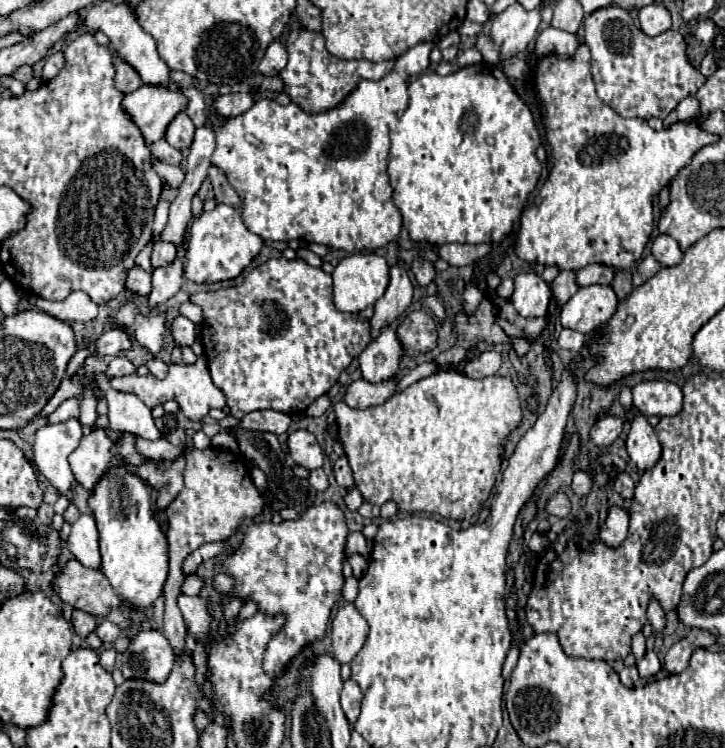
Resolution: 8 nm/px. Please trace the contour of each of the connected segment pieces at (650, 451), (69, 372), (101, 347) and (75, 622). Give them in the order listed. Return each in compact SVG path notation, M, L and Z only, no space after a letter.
M638 415L632 421L632 429L626 439L626 449L628 449L632 463L638 465L638 471L652 469L658 463L662 447L658 443L658 437L652 425L646 421L644 415Z
M84 341L84 347L78 349L78 353L70 359L70 363L68 363L68 367L66 367L66 377L72 377L72 375L76 373L76 369L78 369L78 365L80 365L88 355L90 355L90 351L88 351L88 341Z
M114 327L114 329L108 329L100 335L98 343L96 343L96 349L98 353L102 355L116 355L118 351L126 351L132 347L132 339L130 335L120 329L120 327Z
M78 609L72 611L72 627L80 637L88 637L96 629L96 625L98 625L98 621L92 615L78 611Z

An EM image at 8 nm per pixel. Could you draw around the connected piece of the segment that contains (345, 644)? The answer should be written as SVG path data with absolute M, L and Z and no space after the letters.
M352 603L338 609L332 619L332 649L338 663L350 663L368 637L368 623Z

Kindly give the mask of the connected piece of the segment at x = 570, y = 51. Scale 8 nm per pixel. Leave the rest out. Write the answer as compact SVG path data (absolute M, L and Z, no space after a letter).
M548 27L544 29L538 39L536 39L536 49L534 53L538 57L544 57L544 55L566 55L568 59L574 57L576 49L578 49L578 37L568 33L568 31L560 31L560 29L554 29L554 27Z

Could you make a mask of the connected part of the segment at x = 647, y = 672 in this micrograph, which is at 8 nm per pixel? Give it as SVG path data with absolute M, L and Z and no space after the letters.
M646 651L644 659L638 661L636 667L638 667L640 677L652 677L652 675L656 675L660 671L660 661L658 661L658 657L656 657L654 651Z

